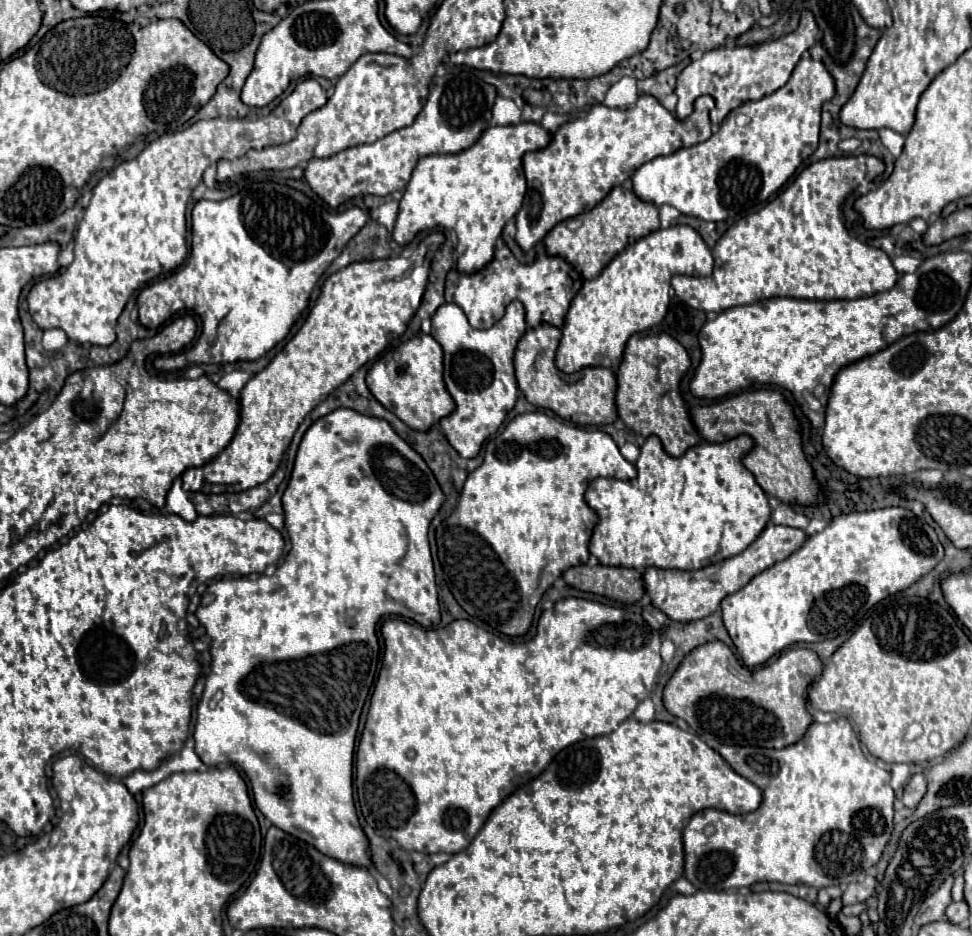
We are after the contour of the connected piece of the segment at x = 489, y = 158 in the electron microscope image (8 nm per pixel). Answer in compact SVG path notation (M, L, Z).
M519 123L513 127L487 127L469 149L453 155L425 155L413 169L411 181L401 197L399 217L391 239L407 245L417 231L443 227L457 233L455 267L473 273L493 259L495 241L505 223L515 217L525 197L525 173L521 159L527 151L539 151L551 135L539 123Z

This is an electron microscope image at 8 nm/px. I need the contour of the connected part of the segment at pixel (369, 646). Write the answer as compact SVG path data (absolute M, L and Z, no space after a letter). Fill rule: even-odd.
M335 409L329 415L317 419L303 435L299 443L299 451L295 457L293 473L289 485L283 493L283 511L285 511L285 529L291 539L291 551L287 553L285 561L277 567L271 577L257 577L257 579L219 579L207 587L209 593L215 595L215 601L207 607L199 607L195 617L205 627L205 635L211 639L209 653L211 653L211 673L205 679L205 691L197 705L197 719L193 727L195 751L205 765L215 763L231 763L245 771L251 783L253 799L257 809L275 825L281 827L285 833L317 847L321 853L351 865L371 867L369 857L369 841L359 827L355 803L353 803L353 751L355 751L355 735L359 725L359 715L363 703L369 695L373 685L373 677L377 671L379 659L379 641L375 635L375 625L383 615L401 615L413 619L421 627L435 627L441 621L439 615L439 599L437 599L437 583L433 573L433 560L427 541L427 529L431 519L437 515L445 501L445 495L429 471L427 463L417 455L393 429L385 419L367 417L353 409Z

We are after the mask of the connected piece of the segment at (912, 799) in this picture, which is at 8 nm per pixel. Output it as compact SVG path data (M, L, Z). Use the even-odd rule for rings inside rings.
M921 773L913 775L911 781L907 783L905 787L905 793L903 793L903 805L909 807L909 809L915 809L919 805L919 801L923 799L927 791L927 783L925 783L925 777Z

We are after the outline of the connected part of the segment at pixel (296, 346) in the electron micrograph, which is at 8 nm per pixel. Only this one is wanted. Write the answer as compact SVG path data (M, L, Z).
M415 251L409 259L393 257L393 259L381 259L381 261L351 263L345 269L339 269L337 273L333 273L323 283L315 305L311 307L305 323L295 333L295 337L275 355L273 363L269 363L261 373L253 375L243 387L239 395L241 419L231 443L211 463L183 473L185 491L201 491L205 495L241 493L245 489L265 483L279 467L281 457L289 447L293 433L297 431L305 415L315 405L319 405L333 389L345 383L359 367L375 359L393 339L397 339L405 331L409 319L413 317L413 313L421 303L427 277L429 277L429 267L431 267L431 253L425 251L425 255L421 255Z

